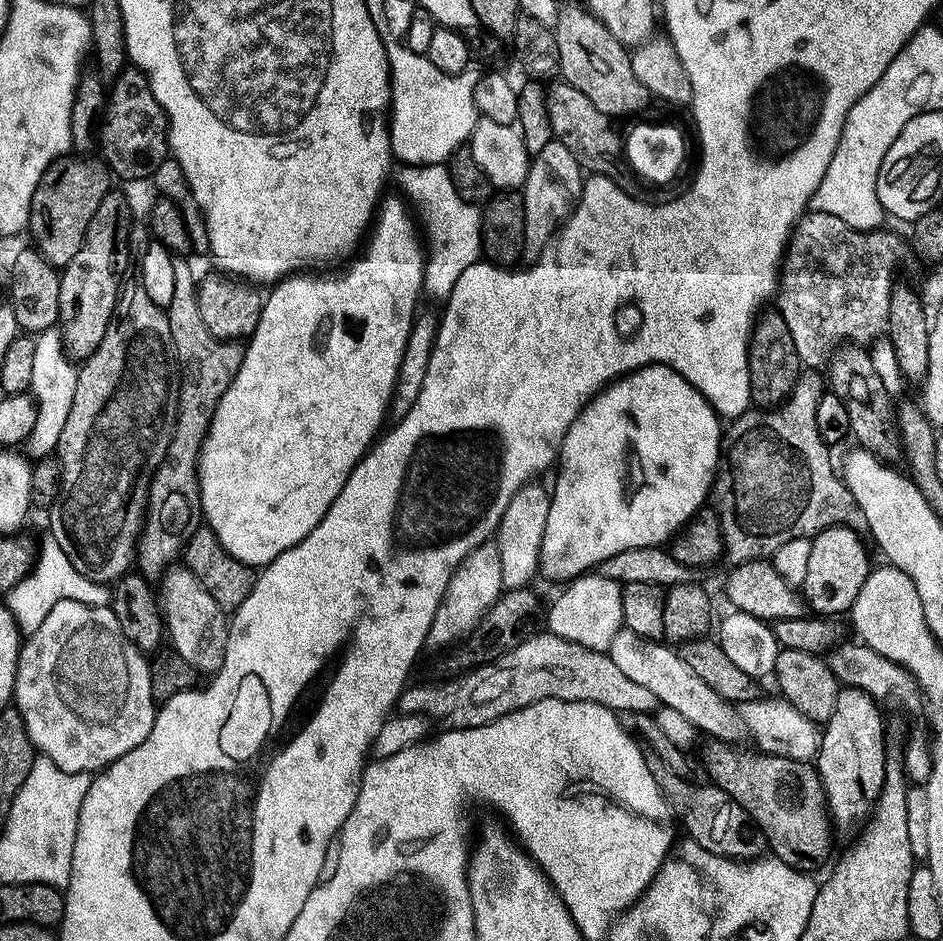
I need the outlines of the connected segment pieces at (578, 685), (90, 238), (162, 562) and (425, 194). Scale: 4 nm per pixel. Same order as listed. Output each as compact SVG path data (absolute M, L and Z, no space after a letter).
M541 630L540 633L529 635L527 639L523 640L516 649L510 650L509 653L502 654L500 658L490 662L489 664L478 665L469 669L468 671L461 672L453 675L445 682L444 685L440 684L420 684L417 688L413 686L405 687L404 691L400 694L398 701L398 708L401 713L416 713L420 716L425 716L429 721L441 720L444 723L445 729L449 728L473 728L474 726L486 726L490 722L494 722L498 718L502 718L506 713L513 712L514 710L522 710L526 706L530 706L539 700L565 700L566 702L594 702L598 706L606 706L612 709L617 714L625 714L624 712L648 712L651 713L657 707L658 701L654 694L650 694L650 690L646 690L643 686L638 686L638 682L633 682L631 678L626 678L626 674L622 674L622 670L618 670L618 666L614 666L614 662L609 658L607 652L595 652L589 648L578 646L569 640L563 640L554 635L553 632Z
M119 189L109 190L99 202L97 213L91 216L82 246L61 271L59 323L64 347L73 359L91 359L111 328L124 286L122 280L130 263L127 233L131 225L132 217L125 196Z
M184 258L174 259L174 298L170 298L170 306L166 309L170 322L172 349L176 355L176 366L180 369L180 401L176 411L176 425L166 458L158 466L158 470L152 476L152 485L148 487L148 507L142 520L142 531L138 536L134 561L140 575L149 582L159 581L166 570L181 559L186 538L193 535L192 508L194 512L194 506L200 502L200 451L203 450L204 439L208 436L214 410L222 394L226 394L230 382L234 382L234 374L238 374L244 357L244 348L237 341L219 340L214 338L214 334L210 334L210 330L206 330L202 314L198 314L198 280L197 277L192 277L192 268L188 263L189 261Z
M444 164L407 165L399 170L403 195L410 201L426 237L424 292L439 302L447 301L450 290L454 290L454 282L458 282L458 274L481 259L481 209L462 199Z

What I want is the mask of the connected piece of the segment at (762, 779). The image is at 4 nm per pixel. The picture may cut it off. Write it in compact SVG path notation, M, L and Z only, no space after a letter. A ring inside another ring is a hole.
M710 738L703 742L704 744L700 750L700 758L702 760L704 770L708 774L707 779L711 783L715 784L717 788L725 790L726 793L730 794L730 796L734 798L734 800L738 802L738 804L742 806L742 808L745 809L748 814L750 814L752 820L756 824L756 827L759 828L761 833L763 833L765 843L767 844L769 851L777 859L786 862L788 866L798 869L801 872L812 874L815 873L814 870L822 867L827 862L832 850L832 832L834 833L834 830L831 823L831 817L828 814L827 804L825 802L825 792L824 787L821 784L820 773L816 771L815 767L810 762L800 762L794 759L782 758L778 755L770 755L765 752L757 752L758 754L752 754L750 752L733 750L735 747L729 743L726 743L725 741L717 741Z

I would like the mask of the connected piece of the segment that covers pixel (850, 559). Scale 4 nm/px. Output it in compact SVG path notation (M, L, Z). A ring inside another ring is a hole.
M832 525L811 539L809 569L801 589L805 603L813 613L834 616L832 614L851 611L862 583L872 569L872 562L869 562L866 548L858 535L853 528Z

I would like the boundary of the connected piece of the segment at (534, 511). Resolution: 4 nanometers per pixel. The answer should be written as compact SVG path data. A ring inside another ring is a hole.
M540 482L524 484L510 500L496 535L496 545L501 560L501 585L505 589L525 587L532 582L530 580L534 574L537 575L542 538L545 536L549 518L550 500L549 489L540 485Z

